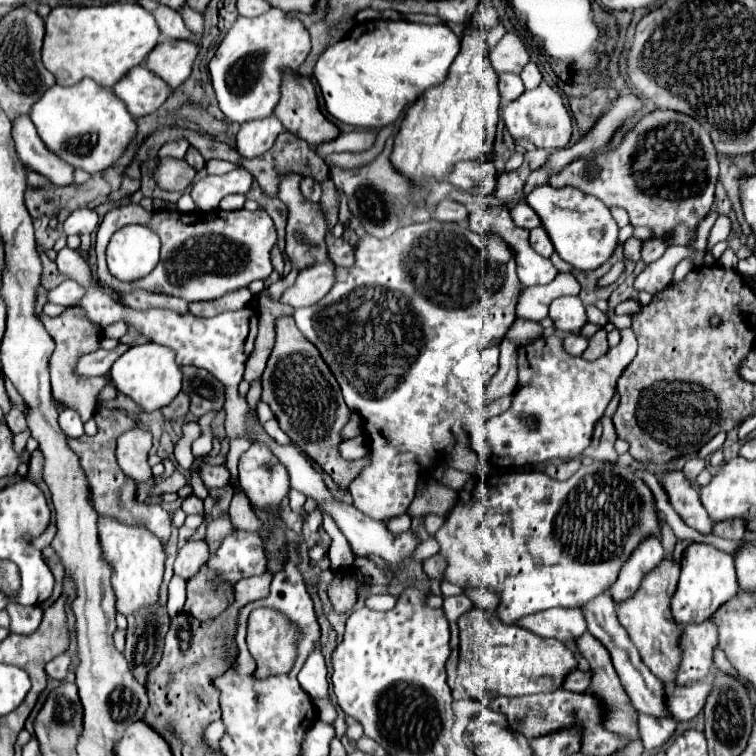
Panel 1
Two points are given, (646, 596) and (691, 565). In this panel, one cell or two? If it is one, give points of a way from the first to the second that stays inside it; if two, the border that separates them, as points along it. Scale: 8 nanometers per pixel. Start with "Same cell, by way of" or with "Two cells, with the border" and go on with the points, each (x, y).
Two cells, with the border (680, 561), (681, 572), (675, 596), (672, 598), (671, 601), (671, 611), (673, 619), (676, 620), (677, 623), (685, 625)

